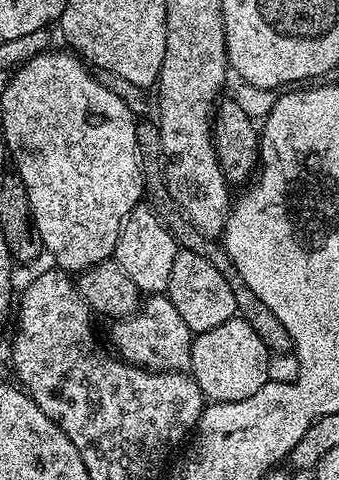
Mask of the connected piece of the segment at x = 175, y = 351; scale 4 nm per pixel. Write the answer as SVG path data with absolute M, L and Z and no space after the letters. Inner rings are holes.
M152 294L141 303L140 310L126 320L117 320L111 325L112 340L116 343L115 351L130 364L136 364L140 368L147 368L154 372L184 372L192 367L192 341L194 333L182 314L174 310L174 302L170 302L167 295Z

